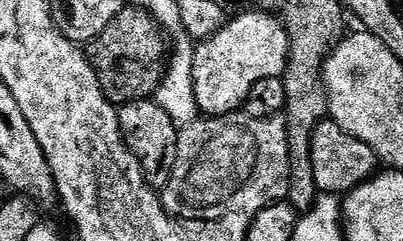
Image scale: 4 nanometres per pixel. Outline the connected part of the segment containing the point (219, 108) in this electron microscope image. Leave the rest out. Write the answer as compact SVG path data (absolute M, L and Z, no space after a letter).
M283 24L276 27L225 27L222 25L210 39L199 42L194 47L190 64L190 81L194 86L192 92L193 106L198 106L207 117L227 117L235 111L241 112L242 103L252 90L256 81L265 79L281 79L285 71L286 59L289 55L289 37L278 39L278 33L283 30Z

